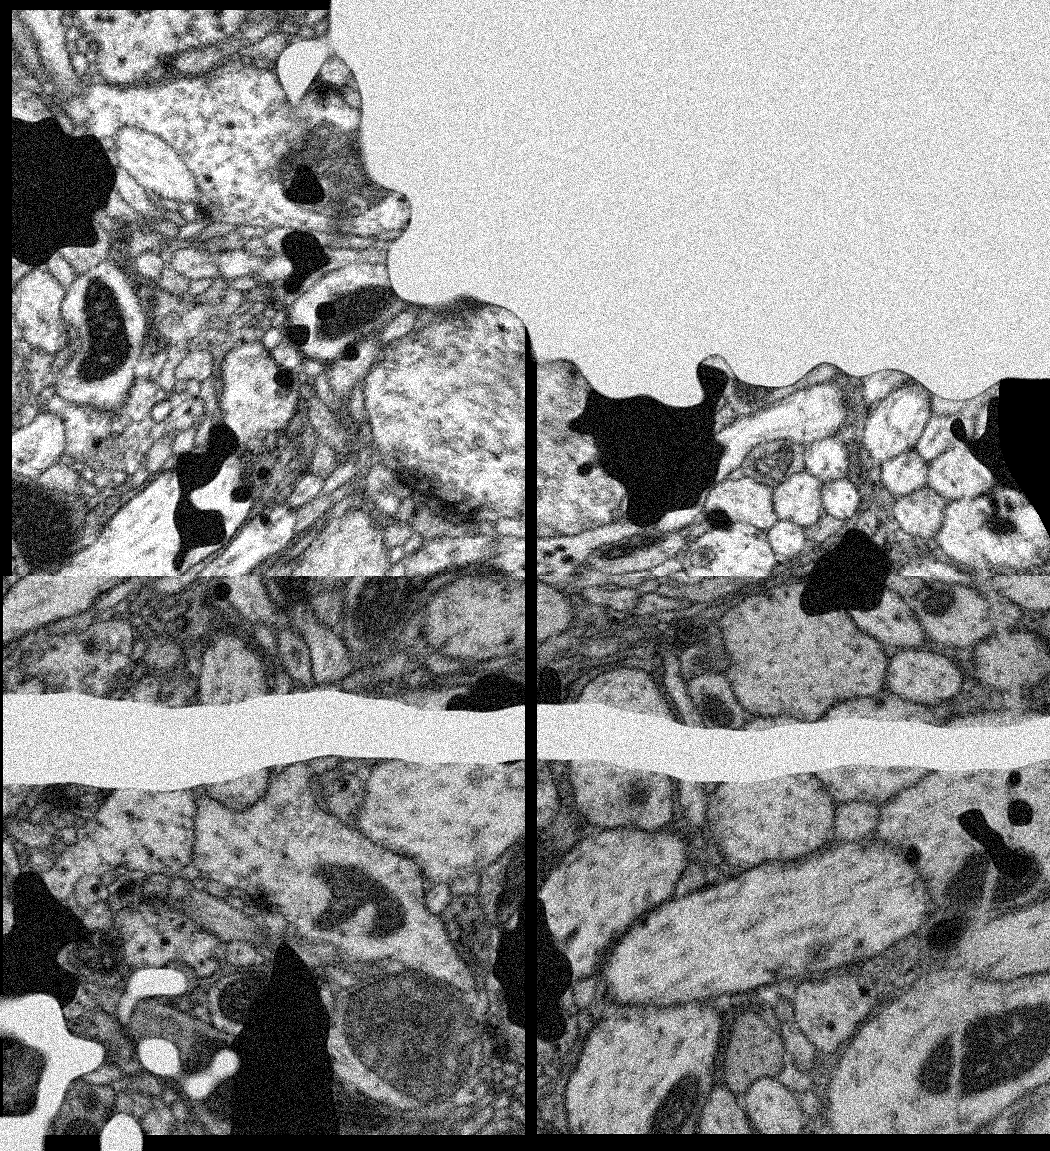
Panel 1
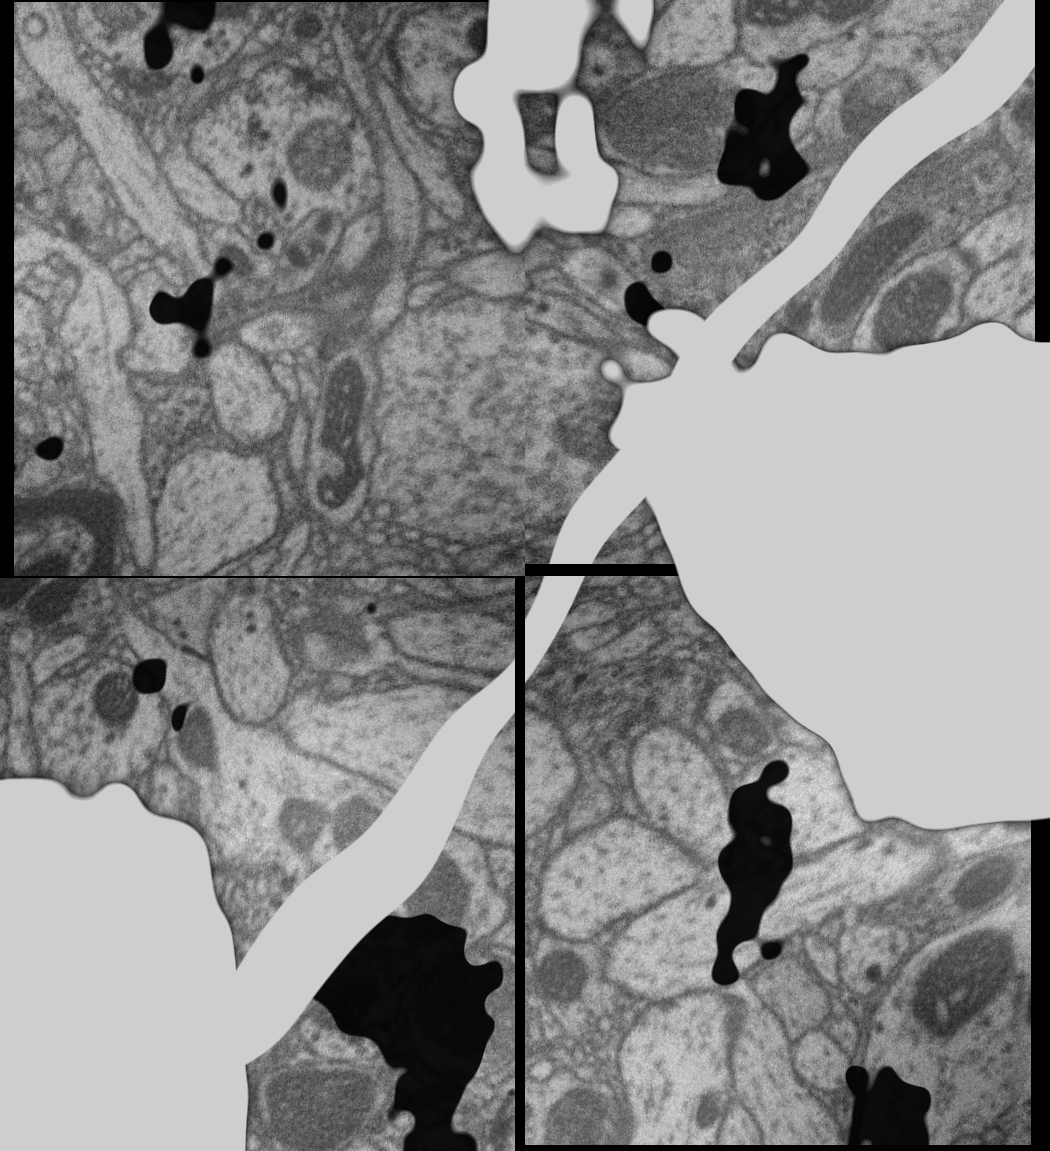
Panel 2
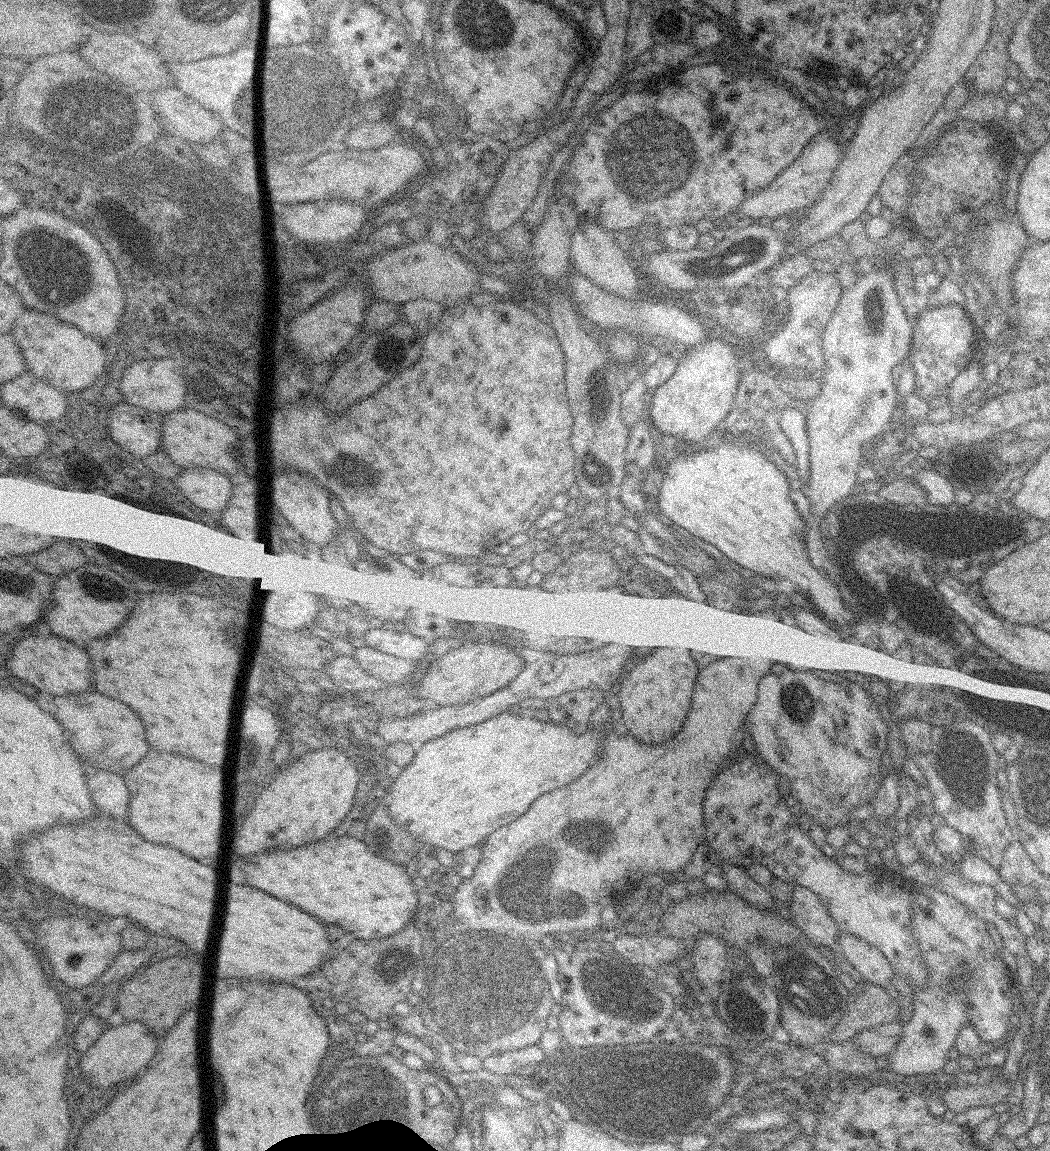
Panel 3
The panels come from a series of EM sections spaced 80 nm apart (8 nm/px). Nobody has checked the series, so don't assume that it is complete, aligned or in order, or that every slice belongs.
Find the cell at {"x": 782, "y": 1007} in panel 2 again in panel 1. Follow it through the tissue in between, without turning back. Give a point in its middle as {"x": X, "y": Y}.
{"x": 752, "y": 1049}

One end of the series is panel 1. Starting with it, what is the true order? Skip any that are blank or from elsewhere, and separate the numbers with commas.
1, 3, 2

